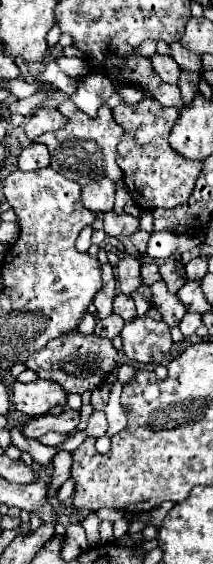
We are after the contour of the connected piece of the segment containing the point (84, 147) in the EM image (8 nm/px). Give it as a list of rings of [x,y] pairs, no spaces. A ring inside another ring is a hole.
[[[63,100],[57,106],[65,118],[67,124],[65,128],[59,128],[57,132],[49,132],[49,134],[41,134],[35,142],[41,142],[49,148],[51,152],[51,168],[57,170],[59,174],[63,174],[65,178],[85,186],[91,182],[97,182],[101,178],[111,178],[113,182],[119,182],[123,178],[121,168],[115,162],[115,152],[117,152],[117,144],[121,142],[123,136],[123,128],[113,120],[113,112],[109,106],[101,106],[97,110],[97,116],[85,116],[85,112],[81,112],[71,100]]]

